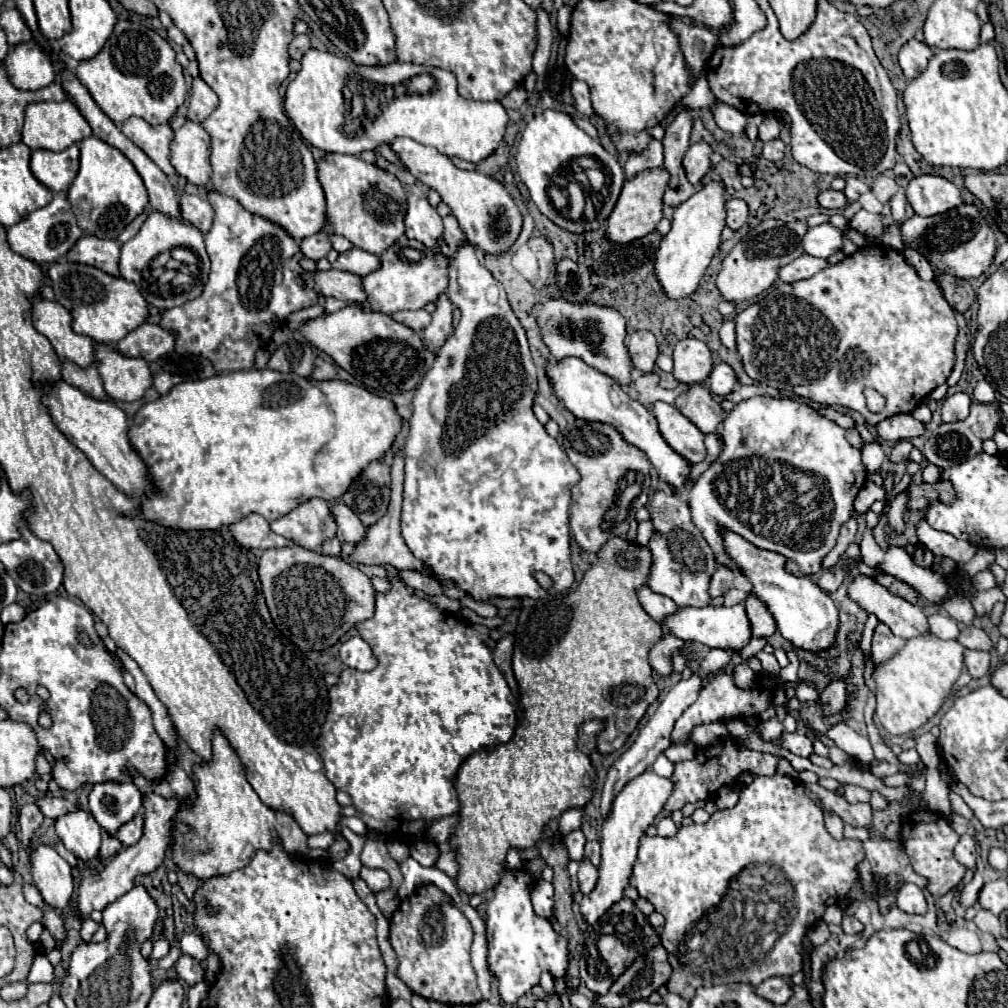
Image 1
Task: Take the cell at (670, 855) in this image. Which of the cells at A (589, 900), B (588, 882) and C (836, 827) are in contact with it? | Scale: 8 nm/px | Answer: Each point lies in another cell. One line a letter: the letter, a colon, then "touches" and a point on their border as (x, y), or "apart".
A: touches (636, 858)
B: apart
C: touches (828, 831)

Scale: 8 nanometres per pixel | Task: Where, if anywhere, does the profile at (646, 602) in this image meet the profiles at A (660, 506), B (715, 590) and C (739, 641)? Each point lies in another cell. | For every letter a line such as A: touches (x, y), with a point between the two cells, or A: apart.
A: touches (662, 594)
B: apart
C: touches (669, 614)

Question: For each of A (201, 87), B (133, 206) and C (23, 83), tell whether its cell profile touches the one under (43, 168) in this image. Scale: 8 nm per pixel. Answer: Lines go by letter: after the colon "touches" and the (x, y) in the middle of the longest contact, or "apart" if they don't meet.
A: apart
B: touches (78, 167)
C: apart

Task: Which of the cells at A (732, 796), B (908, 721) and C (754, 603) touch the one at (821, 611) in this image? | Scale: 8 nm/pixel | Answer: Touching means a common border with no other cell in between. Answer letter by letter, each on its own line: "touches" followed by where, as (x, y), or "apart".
A: apart
B: apart
C: touches (766, 608)

